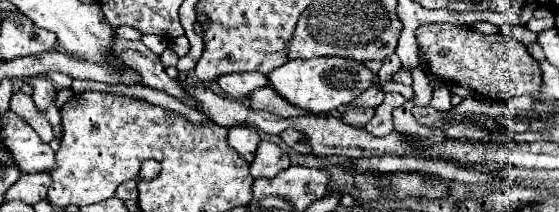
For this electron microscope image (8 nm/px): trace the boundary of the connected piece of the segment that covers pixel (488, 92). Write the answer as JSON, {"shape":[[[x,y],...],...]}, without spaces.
{"shape":[[[432,22],[432,24],[426,24],[426,26],[418,26],[416,40],[418,40],[418,46],[420,46],[422,54],[426,56],[428,74],[432,74],[434,78],[438,78],[444,84],[466,84],[474,90],[474,94],[484,96],[484,98],[494,100],[494,102],[512,100],[512,98],[522,96],[522,94],[532,96],[532,94],[538,94],[542,90],[542,72],[540,72],[538,62],[528,54],[526,46],[520,40],[516,40],[512,36],[506,36],[502,32],[486,36],[486,34],[476,32],[474,28],[468,28],[468,26]]]}

